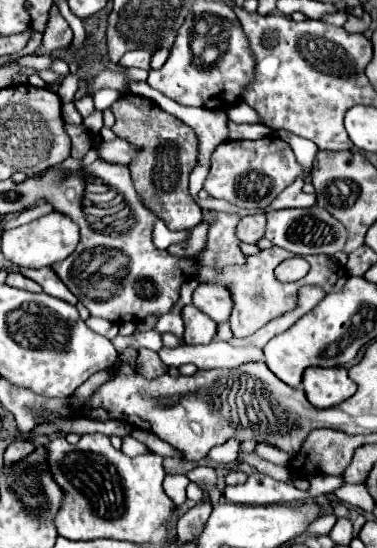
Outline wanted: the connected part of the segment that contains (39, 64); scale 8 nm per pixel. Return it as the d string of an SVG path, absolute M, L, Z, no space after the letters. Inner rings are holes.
M22 56L20 60L16 60L20 66L32 66L36 70L50 70L52 64L56 62L54 56Z

